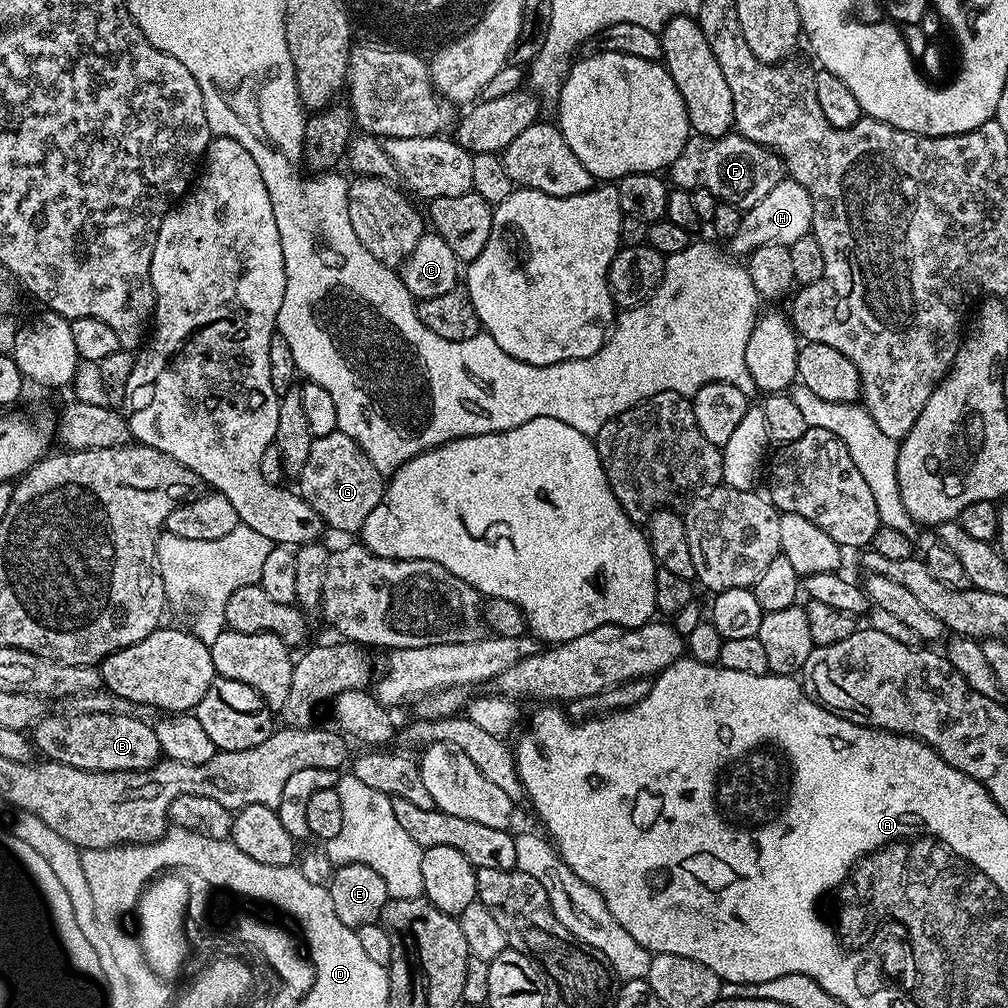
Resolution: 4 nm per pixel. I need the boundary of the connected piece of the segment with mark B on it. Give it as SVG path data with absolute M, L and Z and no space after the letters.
M124 710L117 712L77 712L72 716L45 715L36 721L30 732L30 740L41 757L57 760L59 764L74 766L87 772L143 772L161 759L162 753L156 729L151 723L127 716Z

